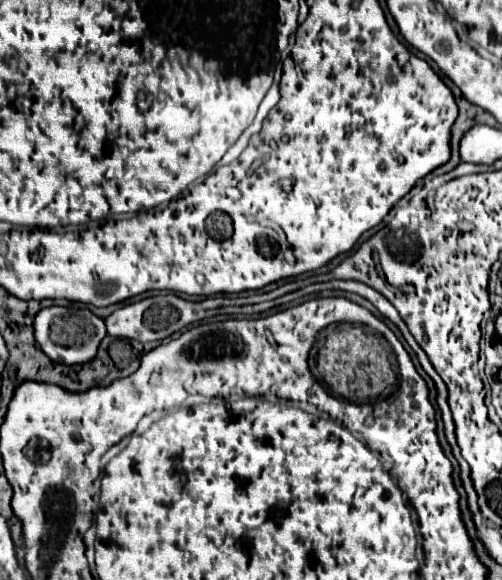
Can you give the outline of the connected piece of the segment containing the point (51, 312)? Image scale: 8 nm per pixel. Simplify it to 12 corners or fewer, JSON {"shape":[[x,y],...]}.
{"shape":[[43,308],[35,340],[59,364],[91,362],[105,322],[87,308]]}

